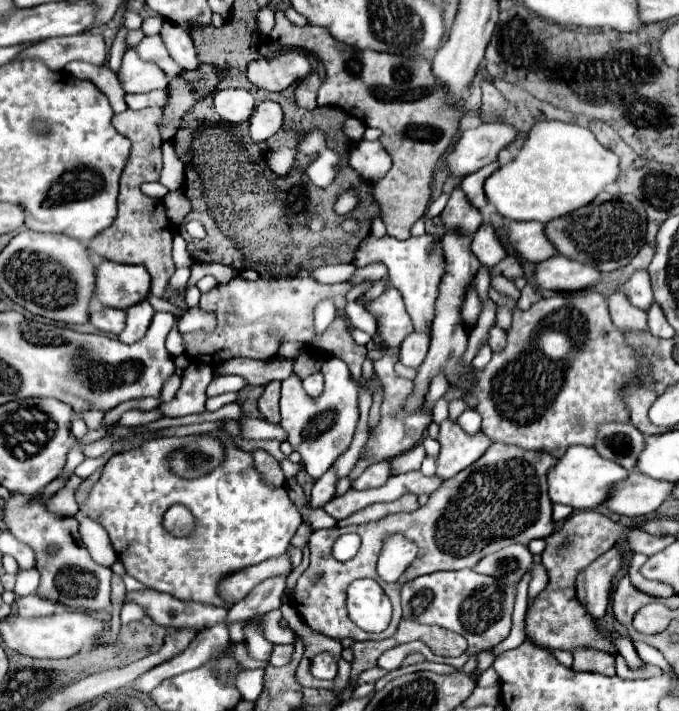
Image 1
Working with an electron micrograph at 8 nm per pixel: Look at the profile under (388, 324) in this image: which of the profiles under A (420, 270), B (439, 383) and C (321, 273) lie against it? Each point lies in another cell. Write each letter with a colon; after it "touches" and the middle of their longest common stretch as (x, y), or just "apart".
A: touches (404, 306)
B: apart
C: apart

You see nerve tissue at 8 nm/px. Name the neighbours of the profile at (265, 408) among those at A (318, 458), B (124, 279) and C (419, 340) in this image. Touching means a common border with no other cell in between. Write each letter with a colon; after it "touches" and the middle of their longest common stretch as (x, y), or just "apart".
A: touches (278, 402)
B: apart
C: apart

